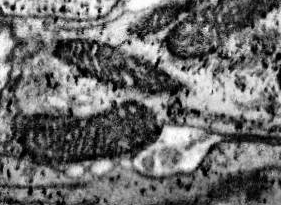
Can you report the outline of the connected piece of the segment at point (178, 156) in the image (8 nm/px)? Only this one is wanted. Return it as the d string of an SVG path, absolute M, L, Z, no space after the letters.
M165 124L157 132L157 138L135 154L133 166L135 166L135 170L139 174L153 176L153 178L163 178L163 176L173 176L173 174L191 174L201 166L201 162L213 150L213 146L217 146L217 144L221 144L225 140L229 140L229 138L221 136L217 132L203 130L203 128Z

